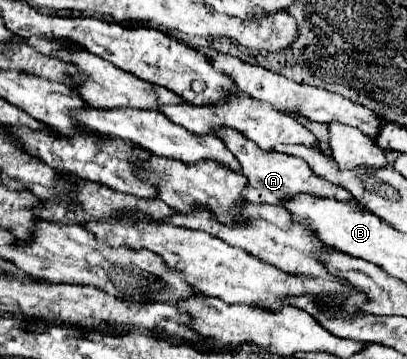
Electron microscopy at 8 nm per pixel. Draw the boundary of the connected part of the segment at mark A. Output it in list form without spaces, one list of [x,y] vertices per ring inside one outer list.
[[[220,129],[218,137],[226,143],[226,147],[234,153],[234,157],[240,161],[242,165],[242,173],[248,177],[248,187],[244,189],[244,197],[248,201],[256,201],[256,203],[266,203],[266,205],[282,205],[284,201],[288,201],[292,195],[300,195],[300,193],[308,193],[312,197],[324,197],[324,199],[338,199],[338,201],[348,201],[358,205],[358,209],[364,209],[364,205],[360,205],[346,189],[340,189],[328,181],[324,181],[322,177],[314,175],[310,171],[310,167],[300,161],[300,157],[292,157],[286,153],[270,153],[260,149],[254,141],[246,139],[244,135],[240,135],[236,129]]]

